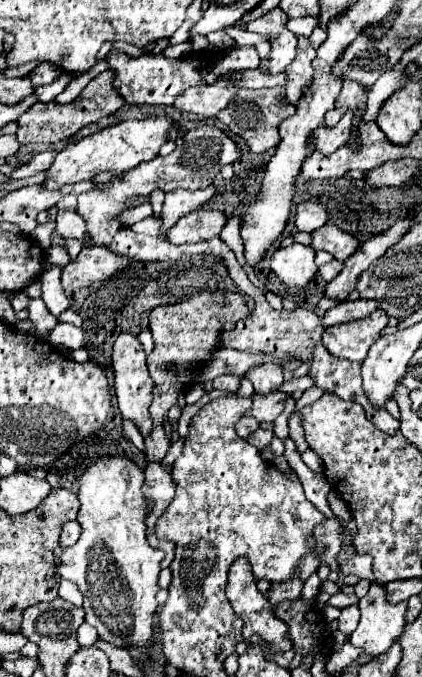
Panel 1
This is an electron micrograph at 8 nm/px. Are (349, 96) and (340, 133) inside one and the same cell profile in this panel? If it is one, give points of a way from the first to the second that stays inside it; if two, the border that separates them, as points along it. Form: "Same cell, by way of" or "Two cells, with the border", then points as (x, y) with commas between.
Two cells, with the border (324, 125), (326, 125), (328, 128), (334, 127), (347, 113), (352, 112), (352, 136)

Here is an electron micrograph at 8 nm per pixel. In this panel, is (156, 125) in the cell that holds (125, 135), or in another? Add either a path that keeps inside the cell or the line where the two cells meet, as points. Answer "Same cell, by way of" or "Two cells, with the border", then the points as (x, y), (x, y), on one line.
Same cell, by way of (140, 136)

